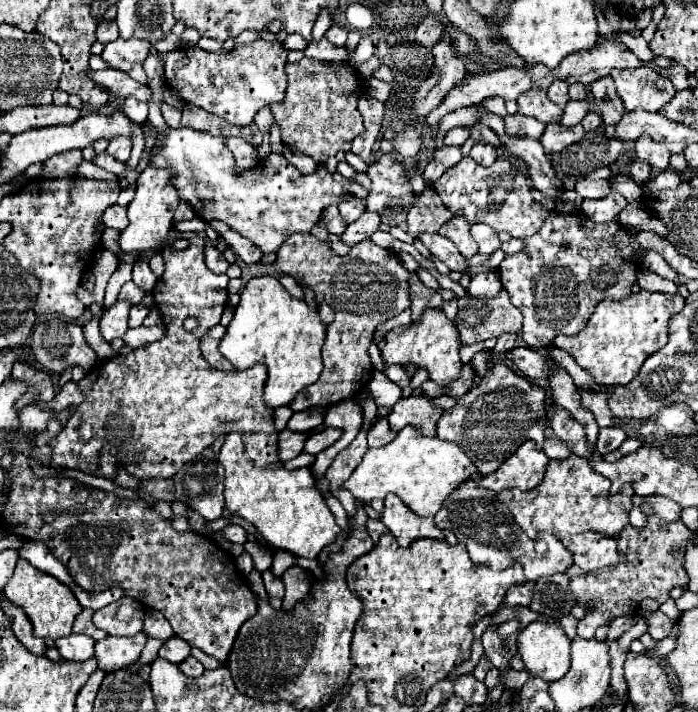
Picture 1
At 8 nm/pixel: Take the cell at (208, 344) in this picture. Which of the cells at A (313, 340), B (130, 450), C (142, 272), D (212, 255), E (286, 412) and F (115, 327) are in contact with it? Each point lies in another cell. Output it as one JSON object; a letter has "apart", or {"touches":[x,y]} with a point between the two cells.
{"A":{"touches":[222,353]},"B":{"touches":[205,358]},"C":"apart","D":"apart","E":"apart","F":"apart"}

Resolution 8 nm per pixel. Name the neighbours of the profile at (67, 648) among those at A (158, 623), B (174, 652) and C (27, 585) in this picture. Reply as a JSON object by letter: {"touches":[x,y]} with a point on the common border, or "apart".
{"A":"apart","B":"apart","C":{"touches":[63,636]}}

